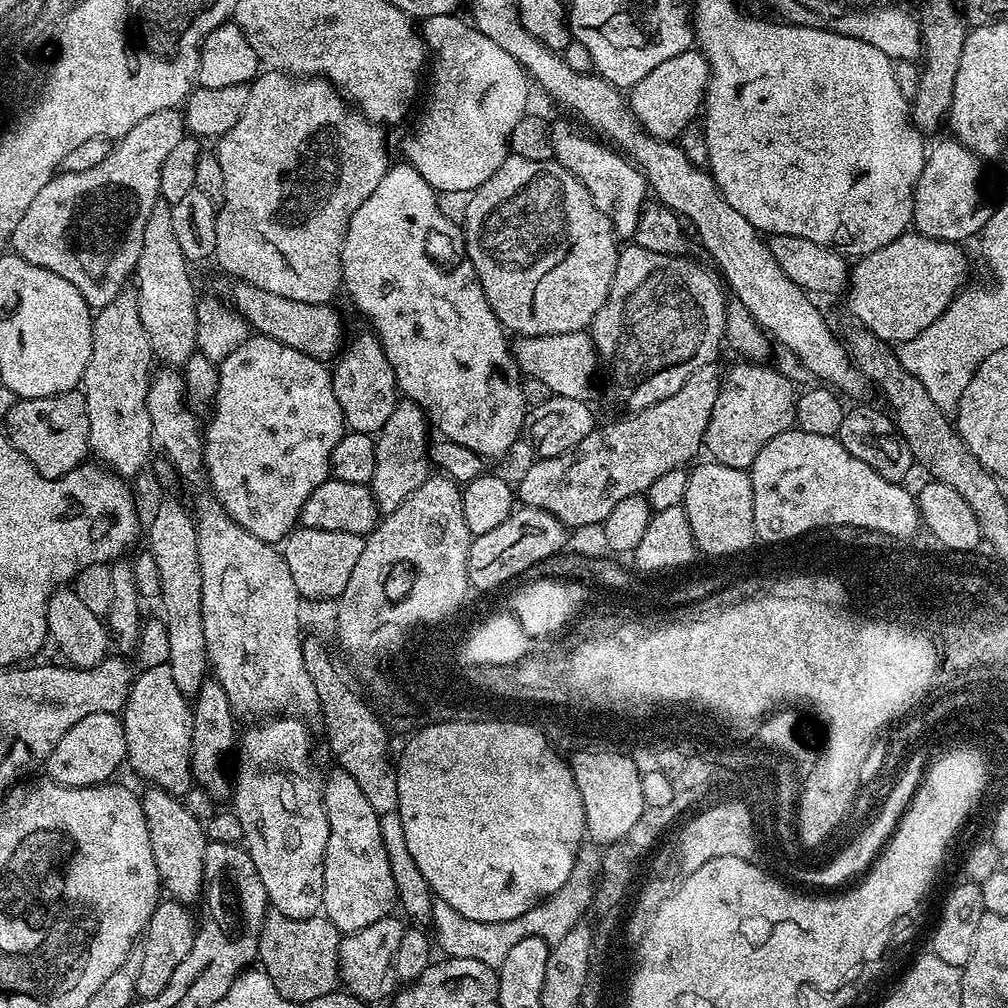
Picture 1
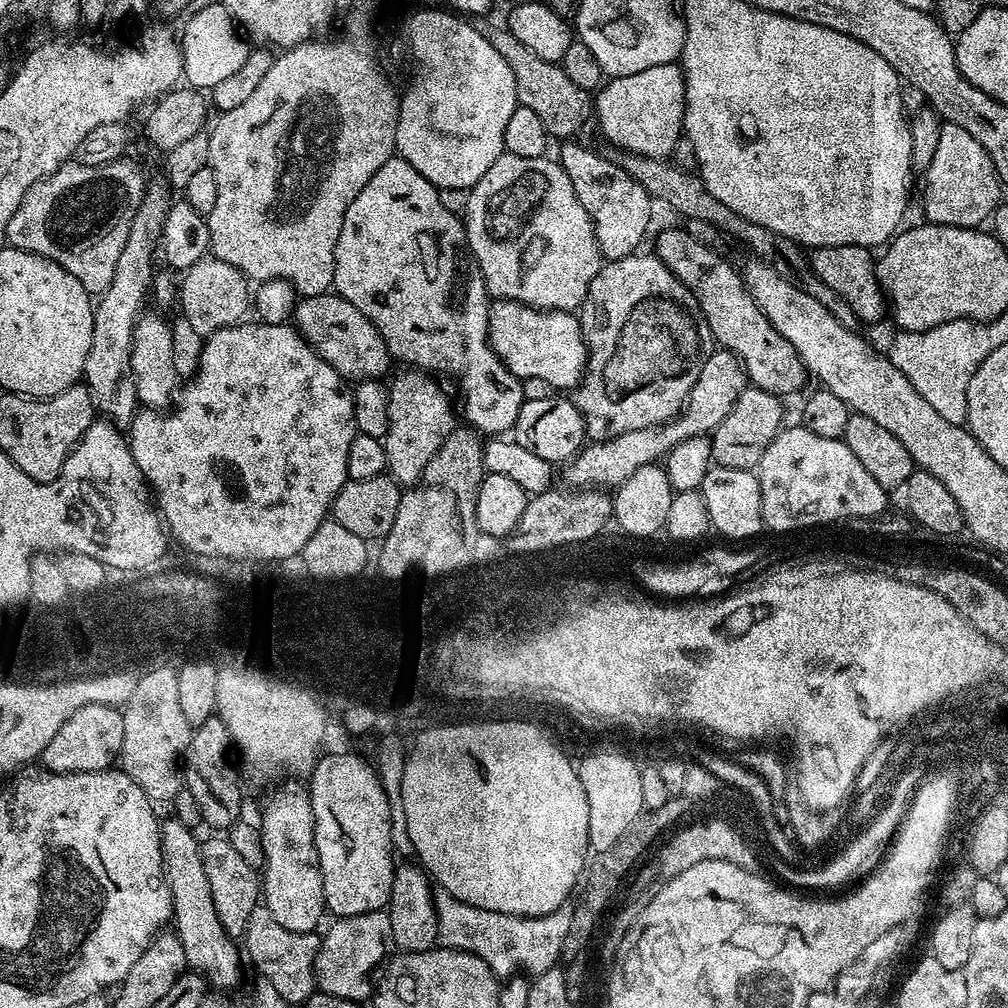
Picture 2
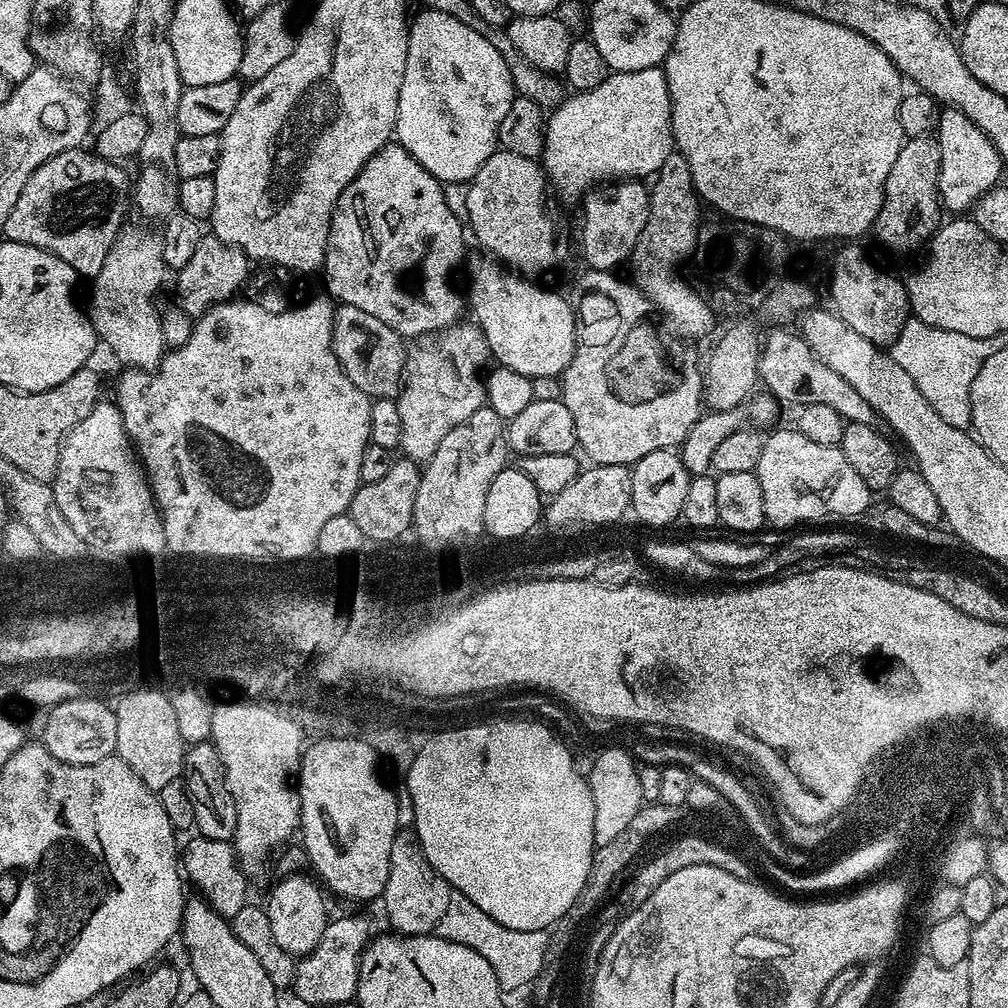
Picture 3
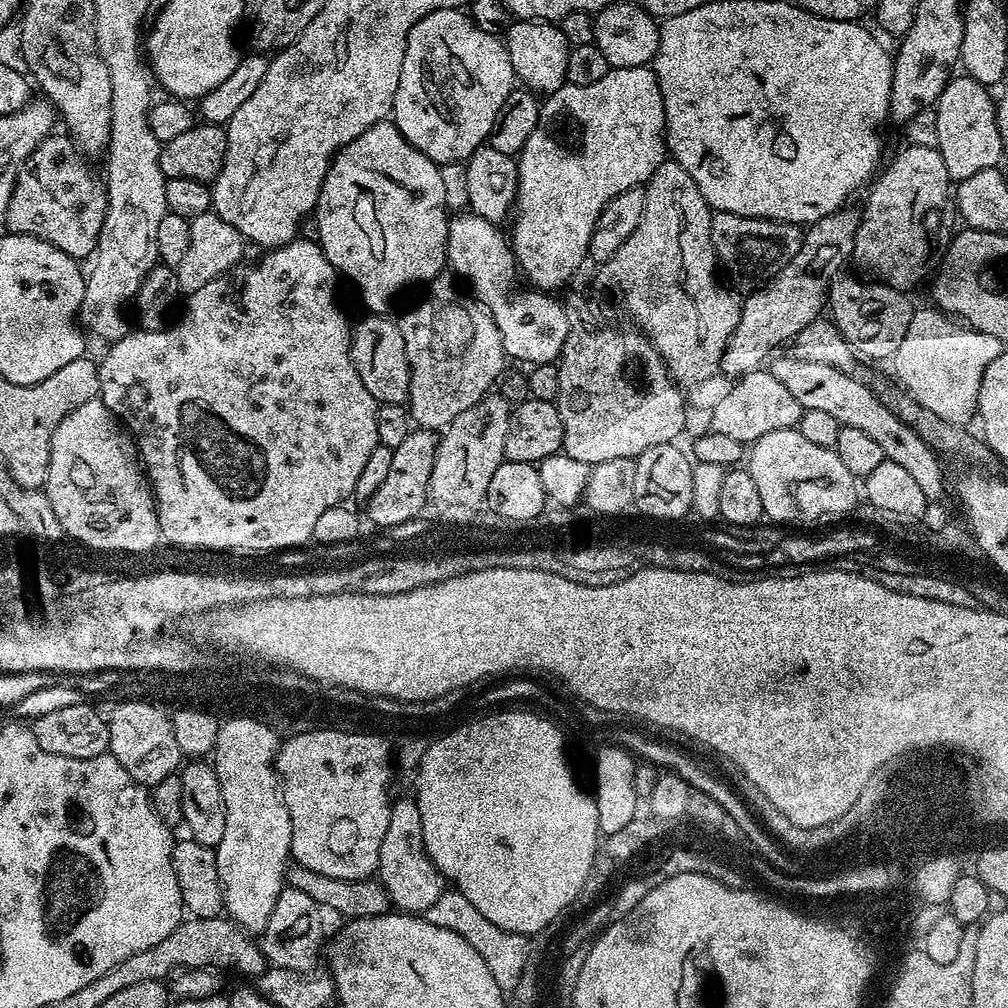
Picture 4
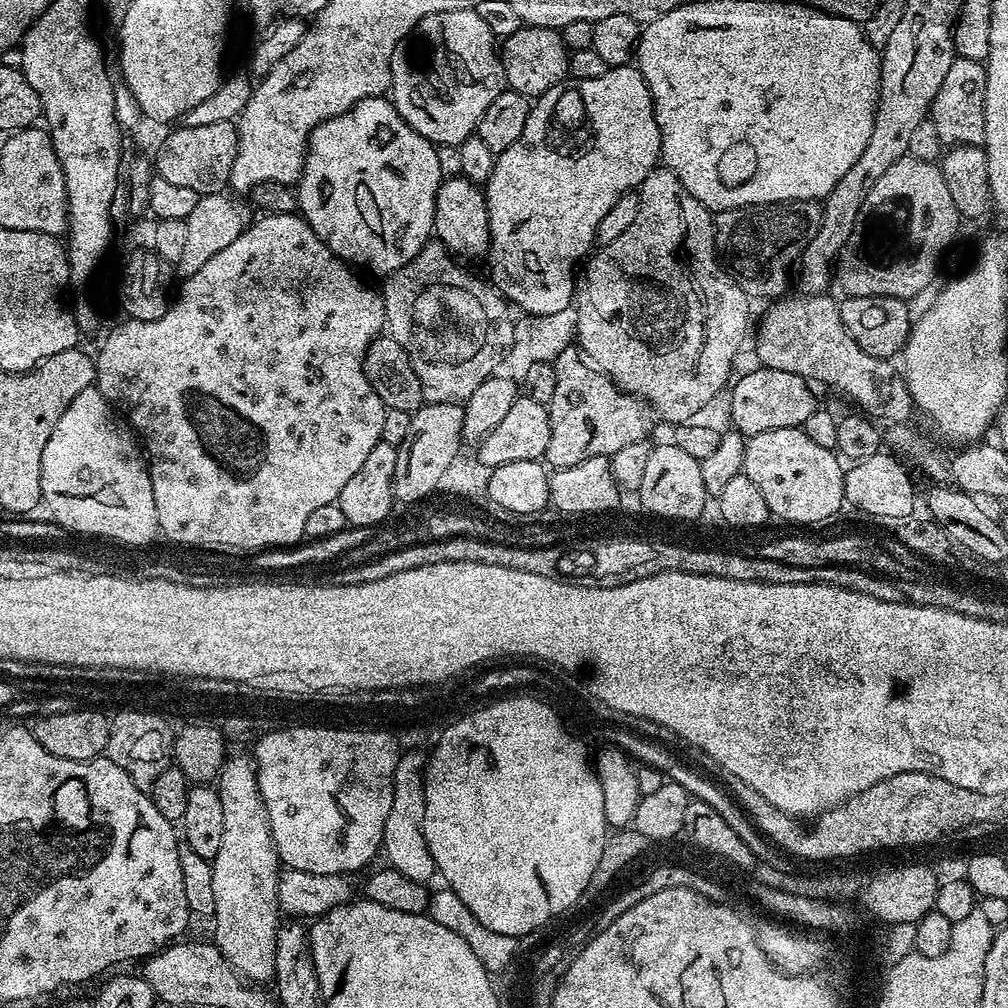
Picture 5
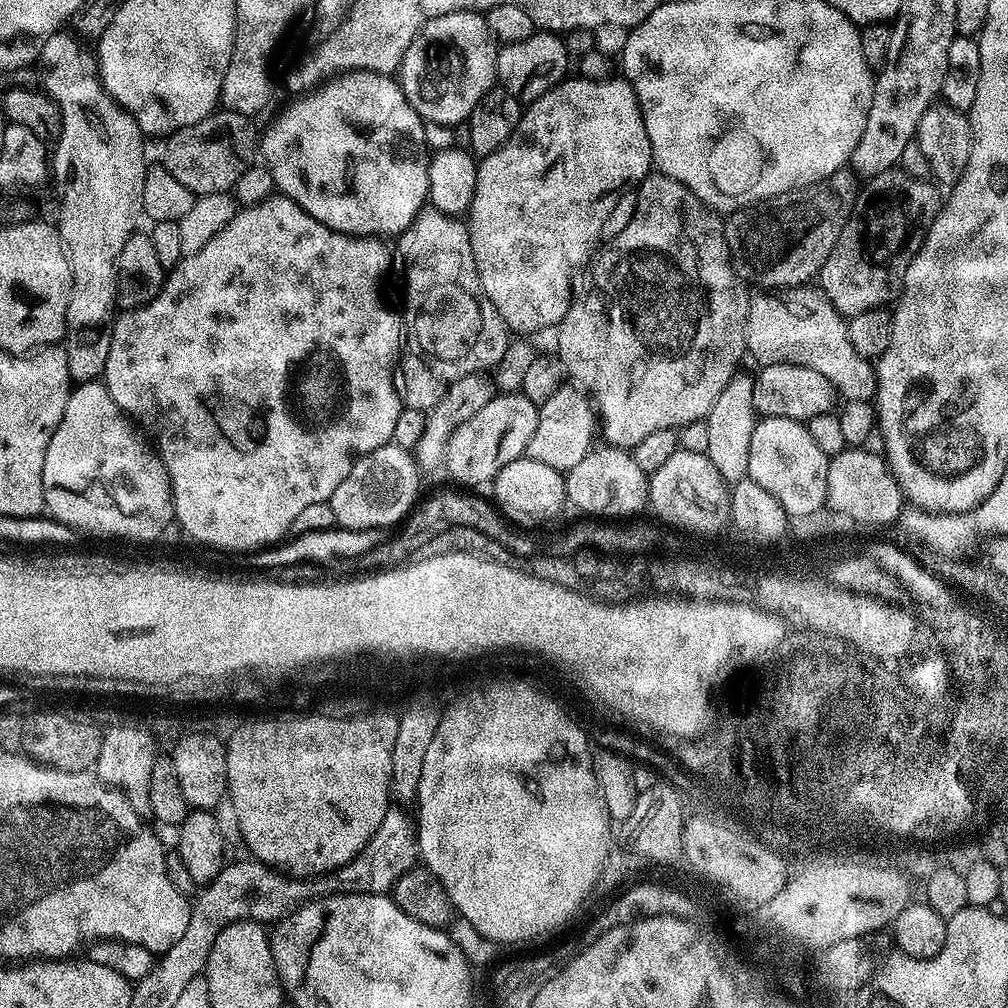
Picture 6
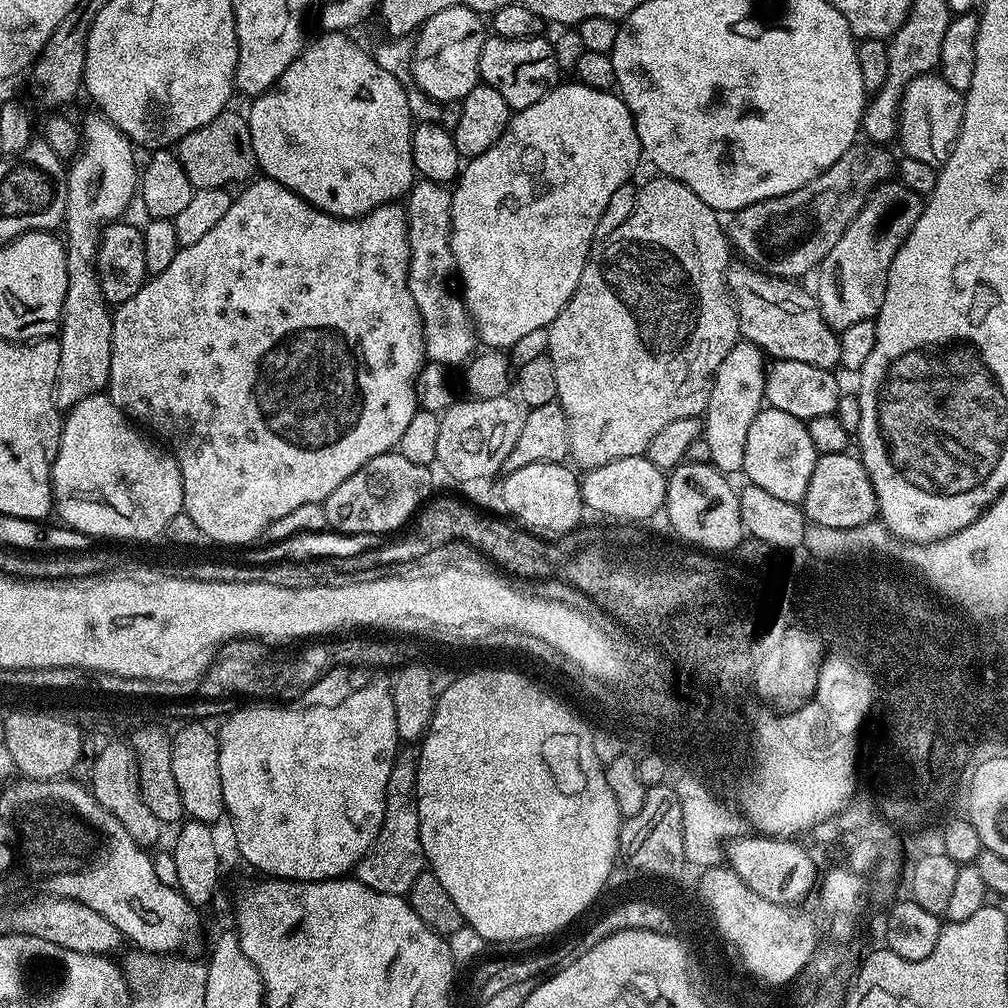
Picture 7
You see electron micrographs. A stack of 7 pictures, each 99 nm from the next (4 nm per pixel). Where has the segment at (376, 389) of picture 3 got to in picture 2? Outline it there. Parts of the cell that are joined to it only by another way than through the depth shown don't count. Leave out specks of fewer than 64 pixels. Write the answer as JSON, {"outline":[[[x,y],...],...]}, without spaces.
{"outline":[[[335,291],[303,297],[295,305],[294,327],[326,363],[334,366],[336,373],[345,381],[380,380],[384,375],[389,375],[387,340],[382,338],[374,322],[370,322],[370,318],[366,318],[366,314],[354,306],[354,302],[346,302],[346,298]]]}

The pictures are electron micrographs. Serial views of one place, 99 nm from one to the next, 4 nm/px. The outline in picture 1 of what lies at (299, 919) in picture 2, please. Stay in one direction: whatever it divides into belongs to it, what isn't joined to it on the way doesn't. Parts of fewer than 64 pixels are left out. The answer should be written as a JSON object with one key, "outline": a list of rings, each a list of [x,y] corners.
{"outline":[[[280,714],[253,724],[238,740],[230,808],[242,822],[242,844],[266,886],[269,905],[286,918],[310,918],[324,906],[324,859],[330,834],[324,809],[326,776],[312,761],[312,736],[303,719]]]}

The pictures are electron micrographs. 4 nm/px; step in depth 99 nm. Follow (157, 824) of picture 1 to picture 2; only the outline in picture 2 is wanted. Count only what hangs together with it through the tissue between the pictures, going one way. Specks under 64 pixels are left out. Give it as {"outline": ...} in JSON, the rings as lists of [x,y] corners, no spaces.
{"outline":[[[169,818],[168,821],[165,819],[160,826],[160,849],[162,850],[162,858],[164,859],[164,877],[168,883],[169,890],[172,892],[172,918],[170,924],[177,938],[182,942],[182,950],[186,950],[186,962],[191,971],[199,972],[211,987],[212,984],[216,987],[213,989],[224,990],[220,988],[236,988],[240,984],[240,956],[242,960],[242,952],[238,947],[237,941],[228,935],[227,930],[222,926],[222,922],[218,922],[218,914],[214,910],[214,897],[210,895],[210,882],[206,878],[206,868],[202,866],[202,854],[200,853],[201,841],[199,839],[196,840],[196,834],[197,833],[193,831],[193,829],[188,828],[181,820],[175,818]]]}

